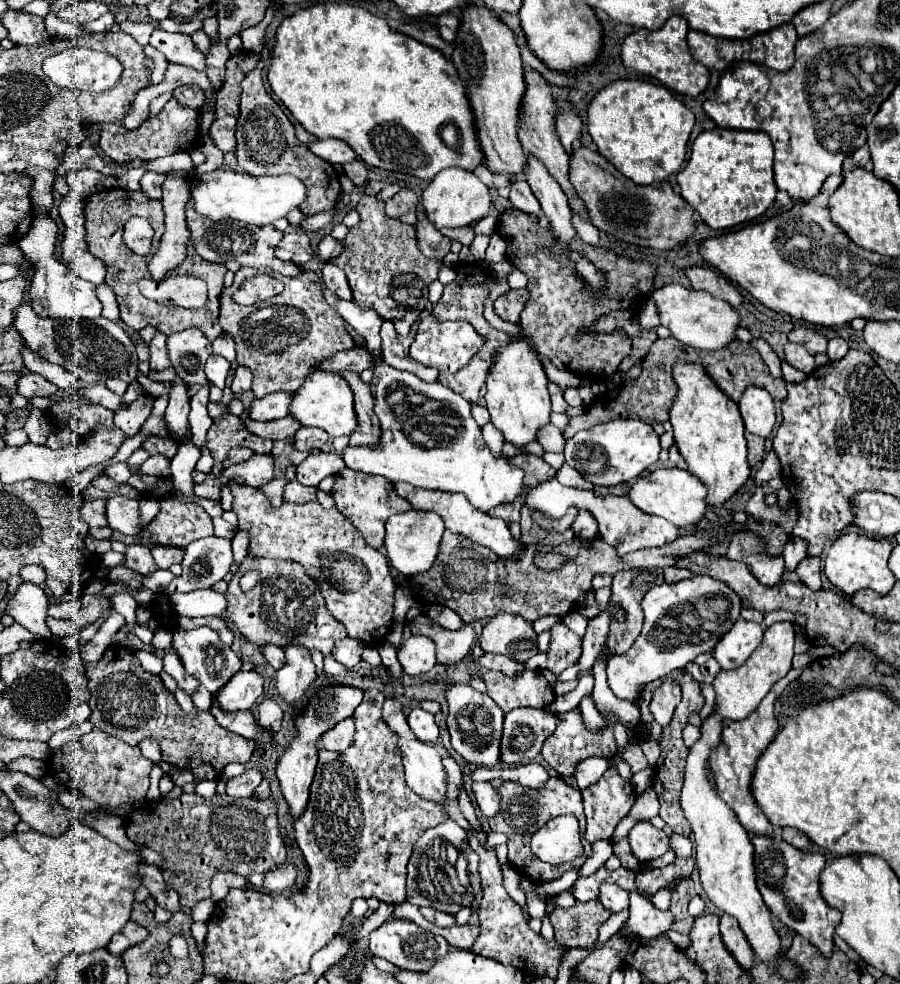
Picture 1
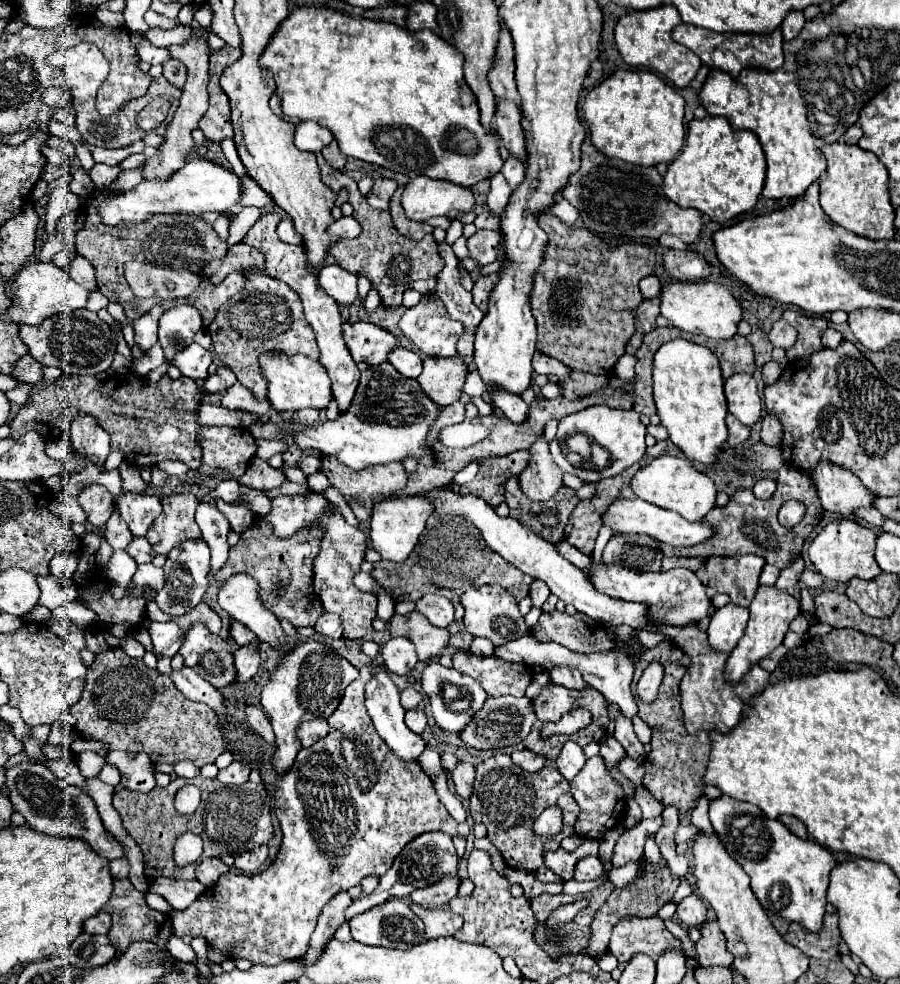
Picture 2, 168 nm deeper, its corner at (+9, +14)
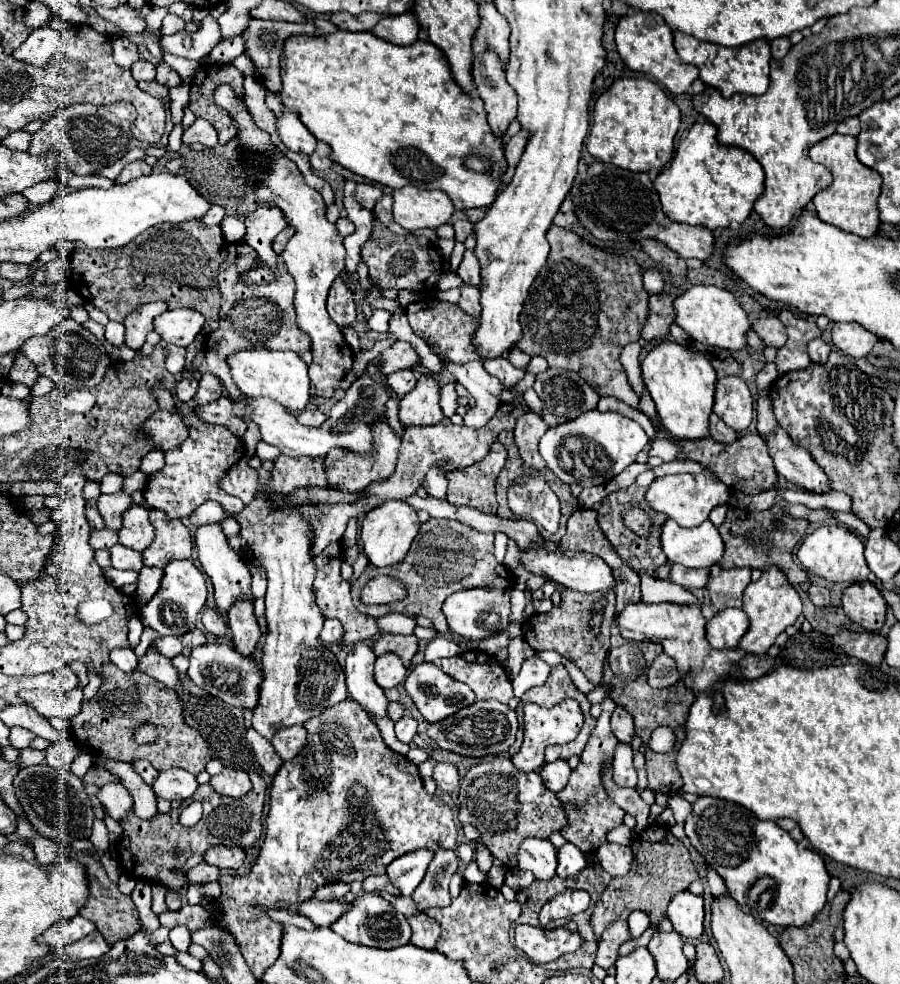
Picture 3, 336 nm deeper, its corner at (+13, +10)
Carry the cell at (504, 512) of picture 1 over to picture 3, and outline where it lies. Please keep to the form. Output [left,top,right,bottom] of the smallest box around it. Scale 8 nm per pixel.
[447,442,507,514]

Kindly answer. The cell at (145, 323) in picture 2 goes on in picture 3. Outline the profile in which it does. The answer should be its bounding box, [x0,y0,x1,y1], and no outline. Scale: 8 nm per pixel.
[125,302,167,350]

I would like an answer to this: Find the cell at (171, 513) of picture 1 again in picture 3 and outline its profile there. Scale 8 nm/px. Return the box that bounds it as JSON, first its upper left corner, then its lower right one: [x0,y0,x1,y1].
[143,510,193,568]

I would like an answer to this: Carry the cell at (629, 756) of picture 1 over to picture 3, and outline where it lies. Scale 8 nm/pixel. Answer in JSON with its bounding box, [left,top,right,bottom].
[597,844,633,878]

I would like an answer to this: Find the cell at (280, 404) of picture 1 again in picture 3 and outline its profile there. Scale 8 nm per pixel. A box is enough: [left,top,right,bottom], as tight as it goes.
[197,396,247,438]

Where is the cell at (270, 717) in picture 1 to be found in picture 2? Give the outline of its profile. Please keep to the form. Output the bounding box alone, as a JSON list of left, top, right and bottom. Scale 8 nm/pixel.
[245,706,275,746]

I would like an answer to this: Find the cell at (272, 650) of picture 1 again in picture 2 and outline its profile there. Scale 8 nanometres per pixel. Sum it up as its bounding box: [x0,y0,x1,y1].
[229,622,257,646]

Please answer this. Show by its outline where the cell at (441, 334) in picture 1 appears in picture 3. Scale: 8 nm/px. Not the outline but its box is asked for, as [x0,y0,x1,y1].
[405,300,479,364]

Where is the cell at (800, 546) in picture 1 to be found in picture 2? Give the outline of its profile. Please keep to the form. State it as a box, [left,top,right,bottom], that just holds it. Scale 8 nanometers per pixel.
[761,566,779,586]

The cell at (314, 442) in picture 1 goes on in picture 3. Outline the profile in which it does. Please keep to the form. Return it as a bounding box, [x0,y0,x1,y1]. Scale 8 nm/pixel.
[297,409,326,428]

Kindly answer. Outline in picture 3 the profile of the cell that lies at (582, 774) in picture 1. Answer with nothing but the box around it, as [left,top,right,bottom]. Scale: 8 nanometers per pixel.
[539,760,571,792]

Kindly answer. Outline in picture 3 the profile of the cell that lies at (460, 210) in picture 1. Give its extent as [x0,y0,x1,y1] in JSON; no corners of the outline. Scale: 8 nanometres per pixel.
[393,186,455,230]

